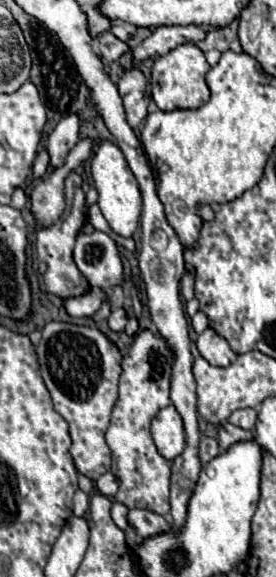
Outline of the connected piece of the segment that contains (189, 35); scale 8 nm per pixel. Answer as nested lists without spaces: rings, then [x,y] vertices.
[[[161,26],[153,30],[139,46],[131,48],[131,56],[135,62],[143,62],[149,58],[165,56],[173,48],[185,42],[199,42],[205,38],[205,30],[199,26]]]

